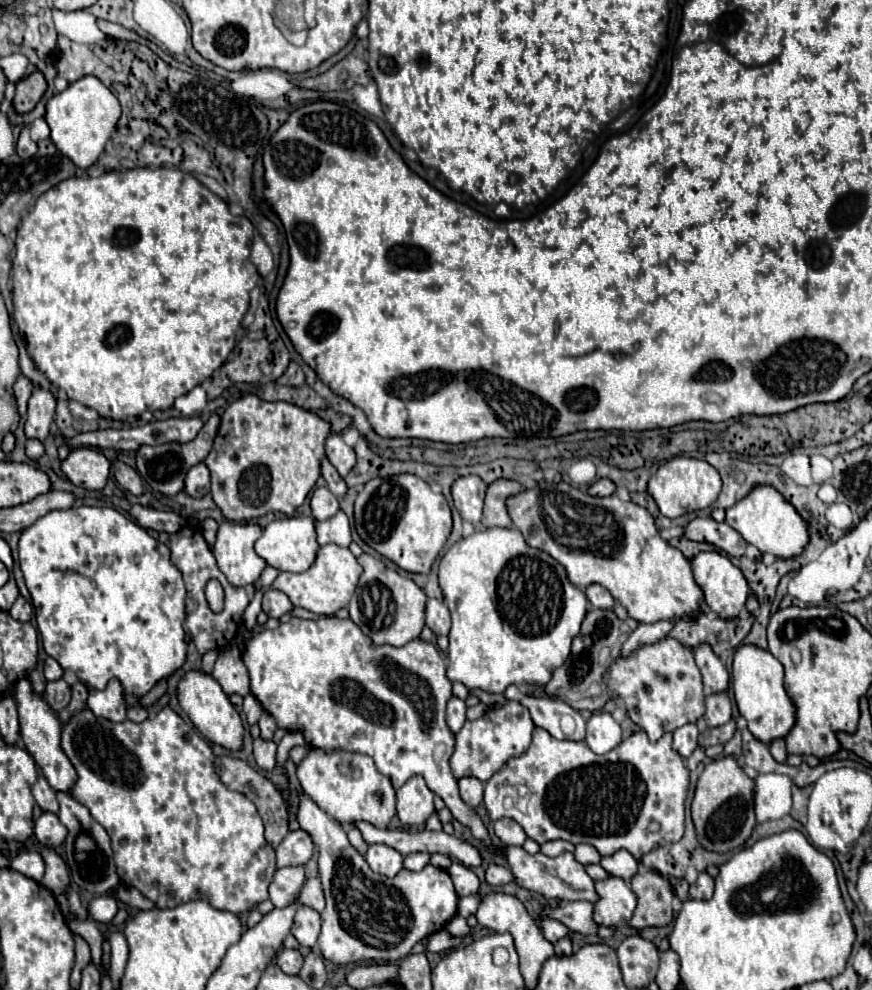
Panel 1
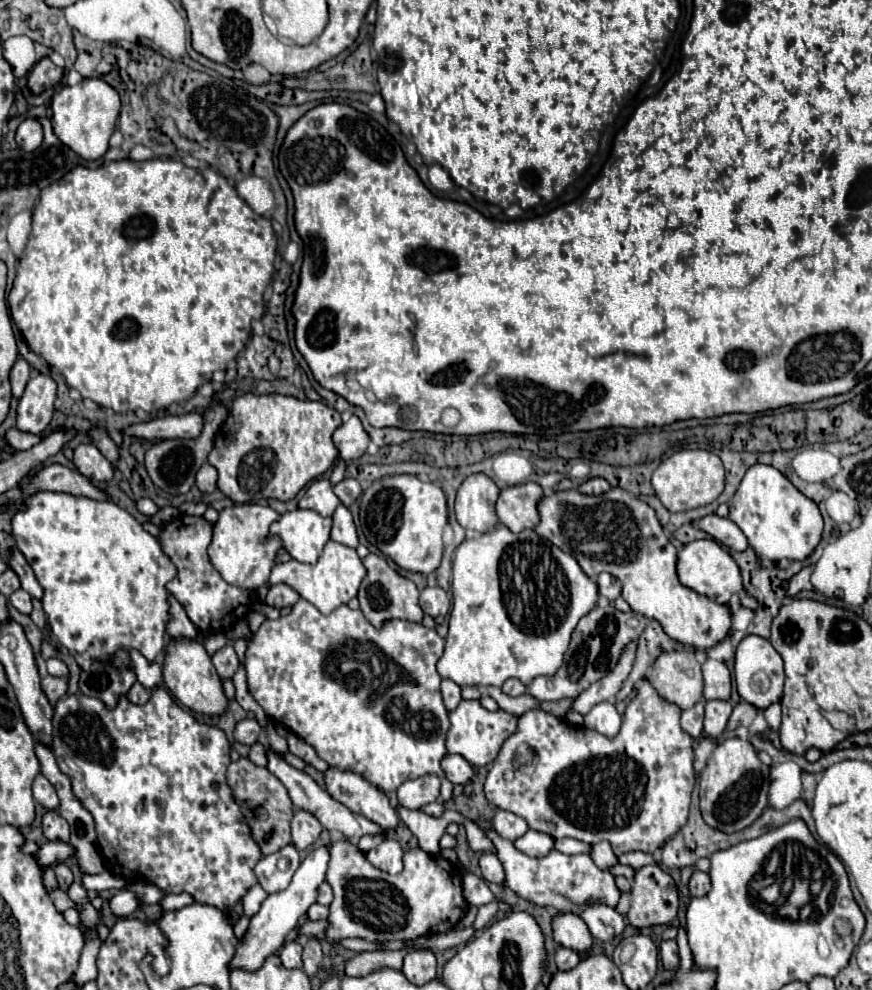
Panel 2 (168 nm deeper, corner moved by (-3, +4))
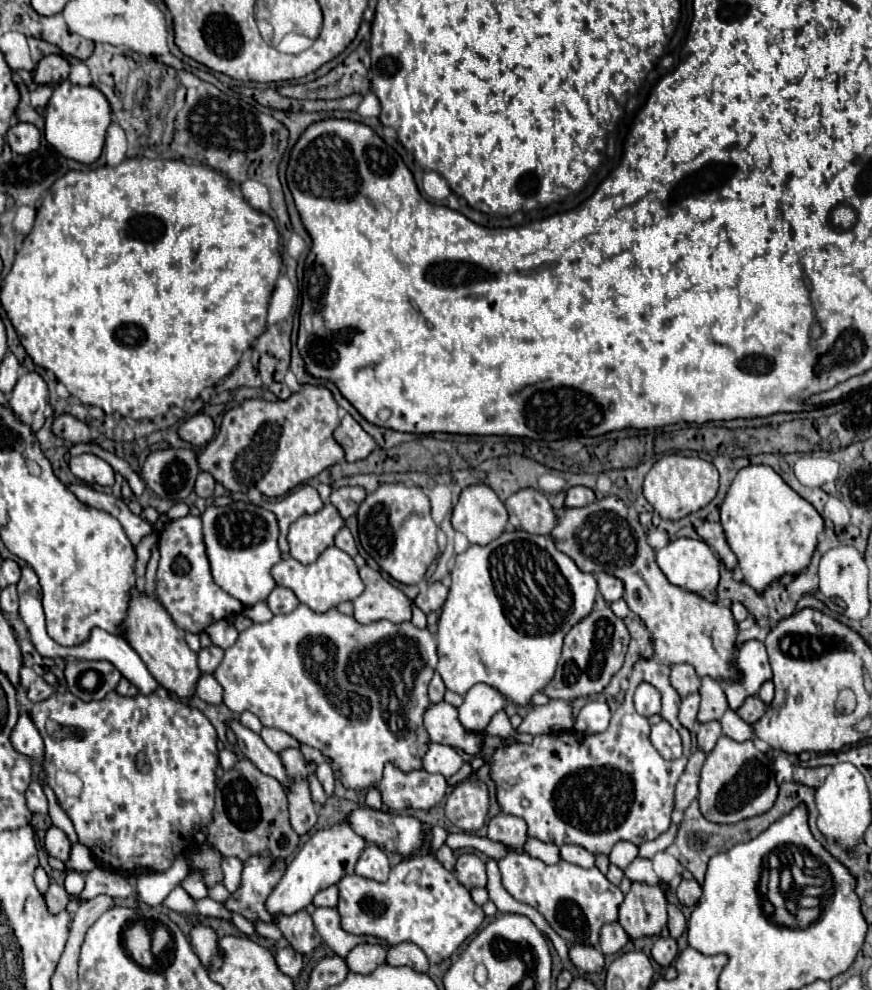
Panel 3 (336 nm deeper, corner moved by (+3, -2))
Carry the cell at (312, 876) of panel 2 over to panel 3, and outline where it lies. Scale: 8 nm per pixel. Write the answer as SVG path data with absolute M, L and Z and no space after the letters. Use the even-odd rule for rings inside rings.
M347 823L335 825L331 829L323 829L315 833L303 849L297 853L297 857L287 865L285 875L281 881L273 887L271 895L265 901L267 911L277 919L281 915L293 915L297 911L303 911L315 897L317 891L335 885L341 877L349 875L355 871L357 857L361 855L361 849L365 847L365 839L359 837Z

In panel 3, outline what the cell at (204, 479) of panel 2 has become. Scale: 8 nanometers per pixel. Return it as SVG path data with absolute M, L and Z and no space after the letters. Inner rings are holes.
M201 471L201 473L197 475L197 481L195 481L195 493L197 493L201 499L211 499L213 487L215 487L215 479L211 477L211 473Z

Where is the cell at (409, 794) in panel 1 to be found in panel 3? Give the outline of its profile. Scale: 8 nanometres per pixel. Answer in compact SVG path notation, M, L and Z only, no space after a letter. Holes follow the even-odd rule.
M387 765L379 785L383 803L393 811L403 809L431 809L437 805L449 785L441 775L431 775L427 771L401 773L395 765Z

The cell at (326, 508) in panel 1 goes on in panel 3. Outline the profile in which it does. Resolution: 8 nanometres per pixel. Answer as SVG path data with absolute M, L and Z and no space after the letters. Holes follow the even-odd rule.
M301 485L297 489L293 489L289 495L285 495L279 501L269 503L269 511L273 511L277 515L279 521L279 529L281 529L281 537L279 537L279 547L283 551L283 555L287 555L287 529L293 521L297 521L301 515L311 515L317 513L325 503L321 501L319 493L315 487L311 485Z

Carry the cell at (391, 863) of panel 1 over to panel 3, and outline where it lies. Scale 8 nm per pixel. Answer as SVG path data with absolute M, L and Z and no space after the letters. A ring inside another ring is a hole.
M367 845L355 865L355 873L367 879L375 879L375 881L385 881L389 877L389 859L385 855L385 851L377 845Z

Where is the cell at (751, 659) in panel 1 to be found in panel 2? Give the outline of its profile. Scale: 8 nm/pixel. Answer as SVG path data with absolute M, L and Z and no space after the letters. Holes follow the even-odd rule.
M747 635L739 647L735 657L735 683L739 695L755 705L757 709L765 709L775 701L781 701L783 697L783 659L779 659L779 653L771 647L771 643L759 635Z

